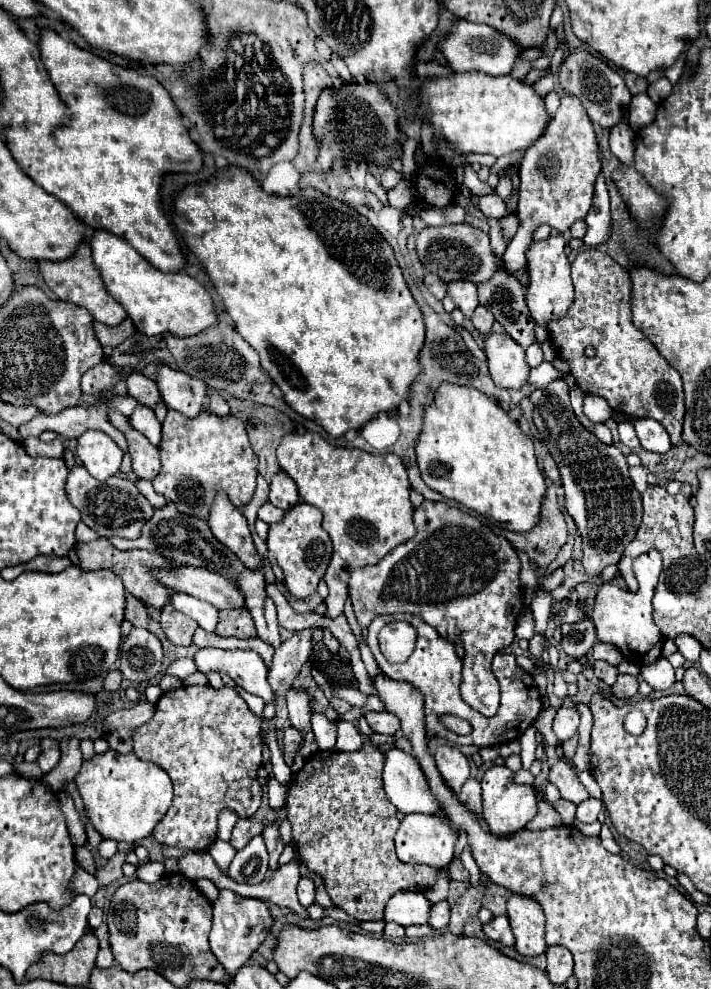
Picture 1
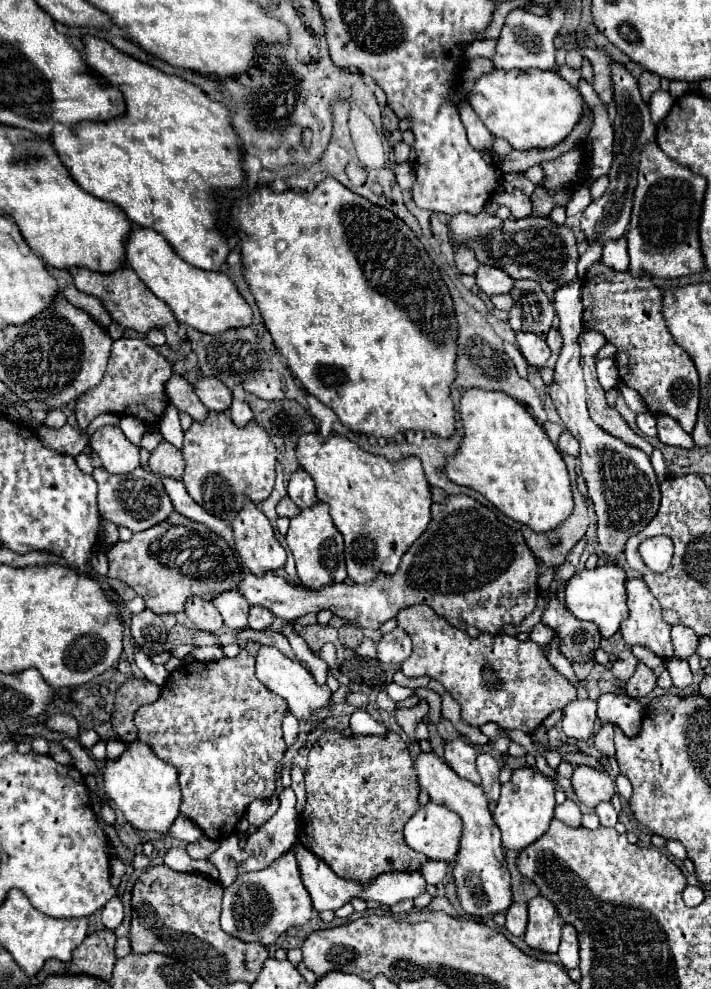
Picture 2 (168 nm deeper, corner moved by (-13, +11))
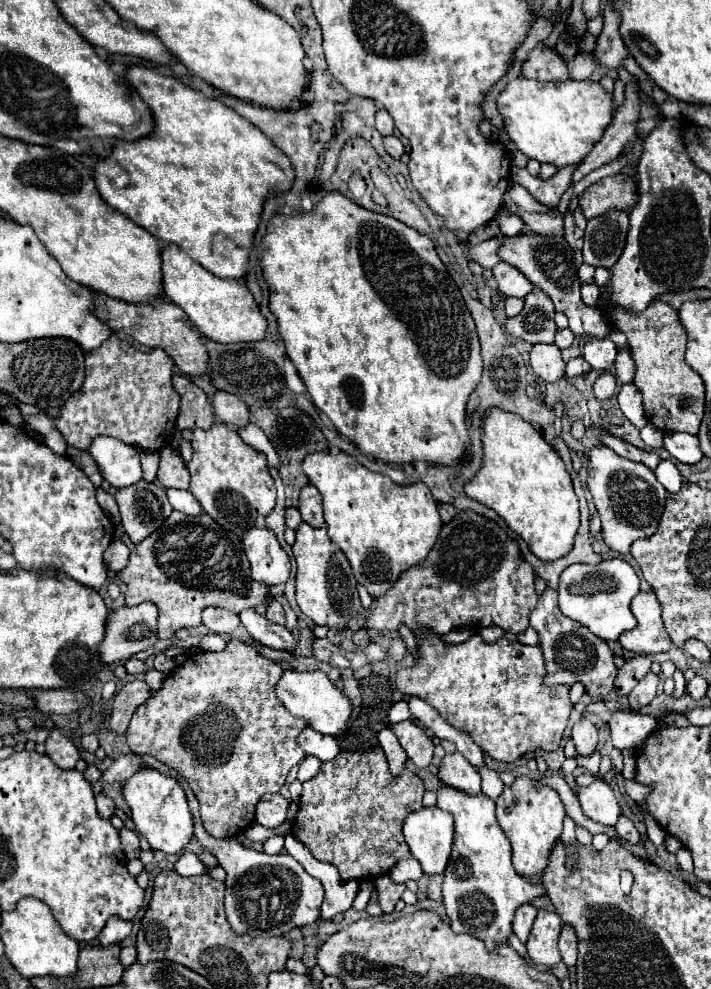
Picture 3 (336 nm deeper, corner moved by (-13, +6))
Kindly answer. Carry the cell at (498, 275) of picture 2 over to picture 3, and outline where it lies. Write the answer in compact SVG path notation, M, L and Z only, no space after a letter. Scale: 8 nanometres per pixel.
M498 263L492 269L492 275L494 275L498 291L502 295L526 297L532 291L532 283L516 267L510 267L508 263Z

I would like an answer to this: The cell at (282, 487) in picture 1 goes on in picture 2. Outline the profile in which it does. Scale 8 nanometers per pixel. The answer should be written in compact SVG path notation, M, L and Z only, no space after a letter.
M298 470L292 474L288 484L288 496L300 508L312 508L318 502L314 480L308 476L306 470Z

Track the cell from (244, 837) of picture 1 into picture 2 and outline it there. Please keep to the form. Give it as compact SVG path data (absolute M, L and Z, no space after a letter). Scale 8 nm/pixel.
M272 796L272 798L266 798L266 800L254 800L254 802L248 806L246 820L248 820L252 826L262 826L262 824L266 824L266 822L276 814L278 806L280 806L278 796Z

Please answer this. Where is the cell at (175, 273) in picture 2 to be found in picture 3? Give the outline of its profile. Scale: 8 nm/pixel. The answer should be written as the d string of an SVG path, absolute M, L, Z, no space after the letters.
M166 245L162 249L162 291L164 295L184 309L194 327L216 343L250 343L260 341L266 331L266 319L262 317L252 293L242 279L220 279L208 273L202 265L192 261L178 245Z

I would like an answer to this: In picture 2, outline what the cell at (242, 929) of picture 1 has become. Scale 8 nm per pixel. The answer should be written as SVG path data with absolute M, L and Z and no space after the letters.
M292 850L274 860L266 874L278 884L264 884L264 868L256 872L240 874L230 886L226 886L222 900L222 930L244 942L262 942L272 946L280 934L292 926L302 926L312 918L312 898L300 880L300 870Z

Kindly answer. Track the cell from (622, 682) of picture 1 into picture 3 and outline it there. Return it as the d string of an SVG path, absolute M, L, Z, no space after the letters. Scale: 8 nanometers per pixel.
M646 673L640 683L632 689L632 693L628 695L630 701L630 709L632 711L640 711L642 707L646 707L654 695L656 695L656 687L658 687L658 677L654 673Z

